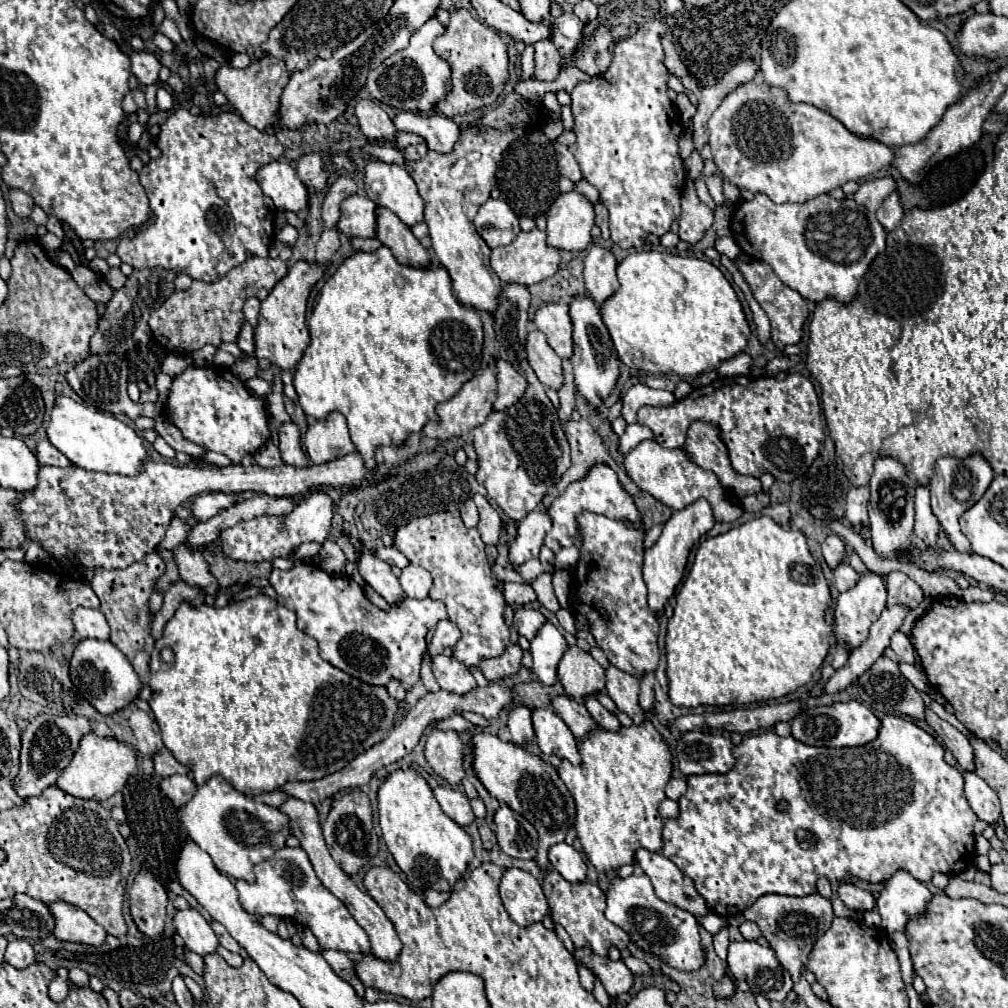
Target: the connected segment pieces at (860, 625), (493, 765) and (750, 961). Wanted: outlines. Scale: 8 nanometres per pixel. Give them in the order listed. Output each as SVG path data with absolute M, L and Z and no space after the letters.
M874 572L860 576L856 586L842 592L836 600L834 630L838 640L844 640L850 648L860 646L866 640L872 622L878 620L884 608L886 608L884 580Z
M474 732L470 738L472 744L472 758L474 758L474 772L484 788L500 802L512 806L514 812L522 814L540 836L538 856L536 862L542 870L548 868L548 848L562 842L566 832L574 826L574 798L570 796L568 788L560 780L554 766L546 764L540 756L526 752L522 746L514 742L504 742L490 732Z
M730 942L728 966L736 980L748 982L754 992L768 1000L784 1000L792 990L790 974L782 970L774 952L756 942Z

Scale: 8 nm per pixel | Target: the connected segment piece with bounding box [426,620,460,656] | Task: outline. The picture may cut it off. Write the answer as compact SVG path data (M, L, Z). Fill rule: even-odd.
M442 620L438 626L436 626L436 632L434 632L434 638L430 642L430 648L428 648L428 656L434 656L434 654L442 654L444 648L452 648L456 642L460 640L460 628L454 624L454 622L448 622L448 620Z

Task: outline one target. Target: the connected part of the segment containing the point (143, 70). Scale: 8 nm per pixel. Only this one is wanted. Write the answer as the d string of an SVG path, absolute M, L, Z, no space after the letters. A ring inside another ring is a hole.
M132 52L132 72L142 84L156 84L158 82L158 72L160 72L160 62L148 54L148 52Z

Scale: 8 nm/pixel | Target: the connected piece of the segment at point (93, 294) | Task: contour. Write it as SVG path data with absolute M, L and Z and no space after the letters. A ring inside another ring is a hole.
M82 264L76 266L72 272L72 278L86 292L86 296L94 302L108 304L108 298L112 298L112 294L114 294L114 288L88 266L82 266Z

